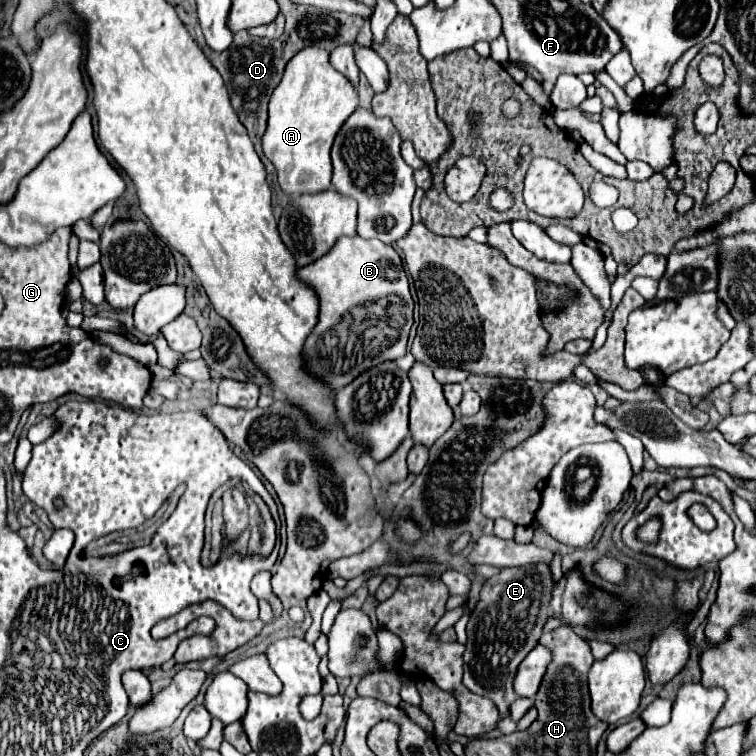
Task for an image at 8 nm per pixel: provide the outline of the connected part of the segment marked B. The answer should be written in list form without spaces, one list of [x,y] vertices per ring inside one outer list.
[[[360,236],[340,238],[332,252],[324,254],[314,264],[298,268],[298,280],[312,286],[320,300],[318,324],[302,348],[304,372],[318,378],[332,394],[350,384],[360,372],[388,360],[398,360],[406,354],[408,324],[412,324],[412,296],[402,260],[392,246],[386,246],[380,240],[364,240]]]

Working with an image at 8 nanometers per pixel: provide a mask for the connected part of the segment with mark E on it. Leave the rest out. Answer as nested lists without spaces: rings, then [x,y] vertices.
[[[536,564],[528,568],[502,568],[496,576],[484,582],[480,592],[480,600],[474,606],[470,620],[468,620],[468,642],[464,652],[464,686],[474,694],[490,698],[500,714],[508,714],[508,706],[516,700],[512,690],[512,680],[516,674],[518,664],[526,658],[526,654],[538,644],[542,626],[548,620],[548,604],[552,592],[552,572],[548,564]]]

